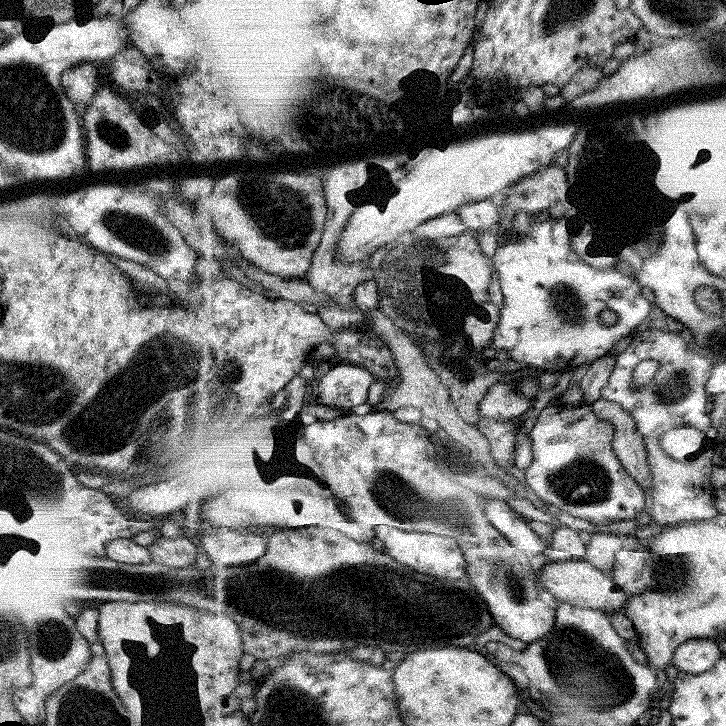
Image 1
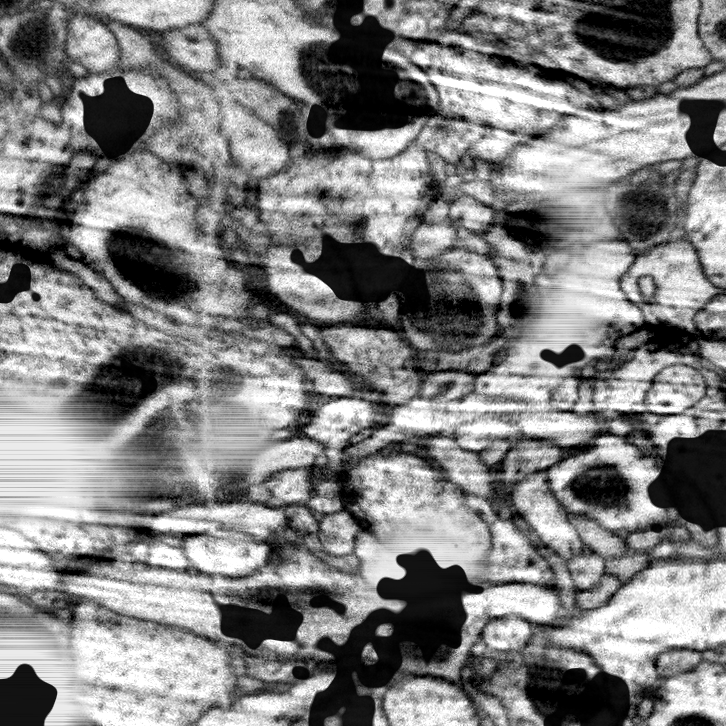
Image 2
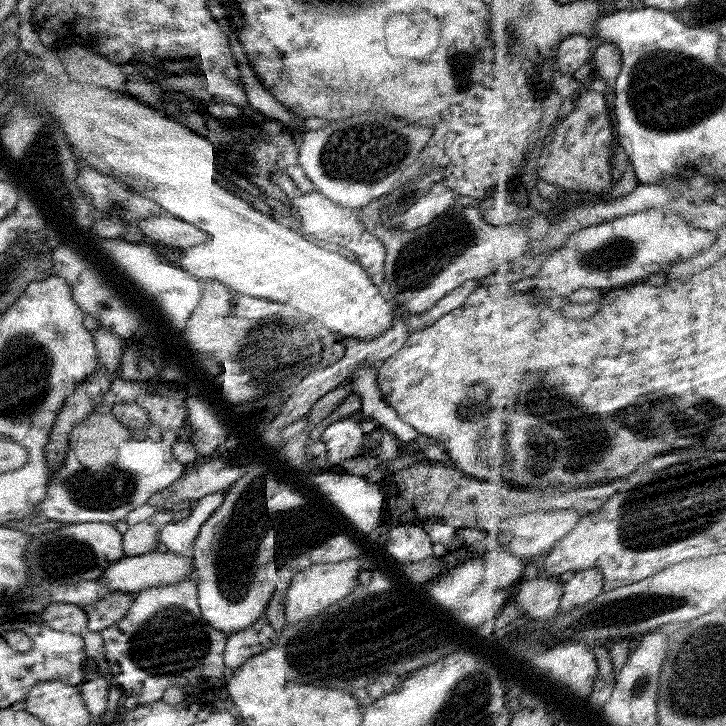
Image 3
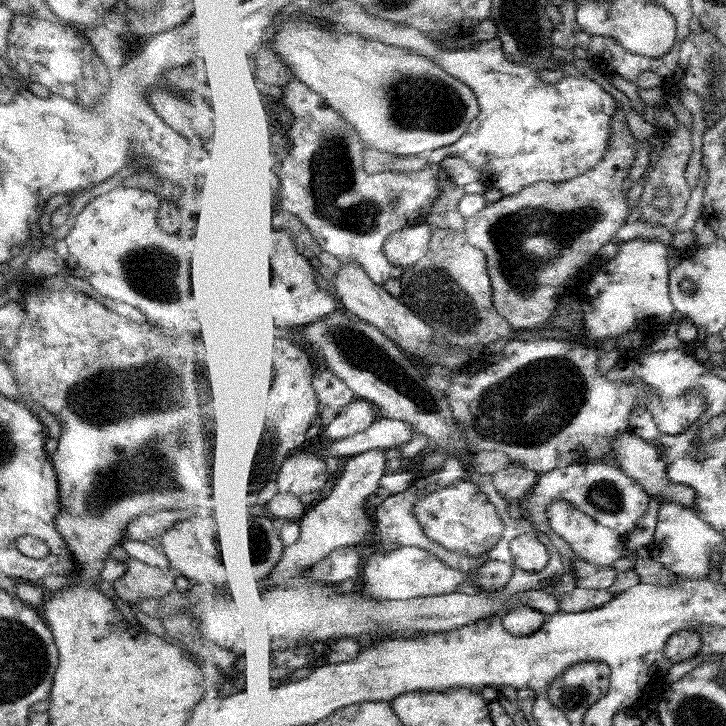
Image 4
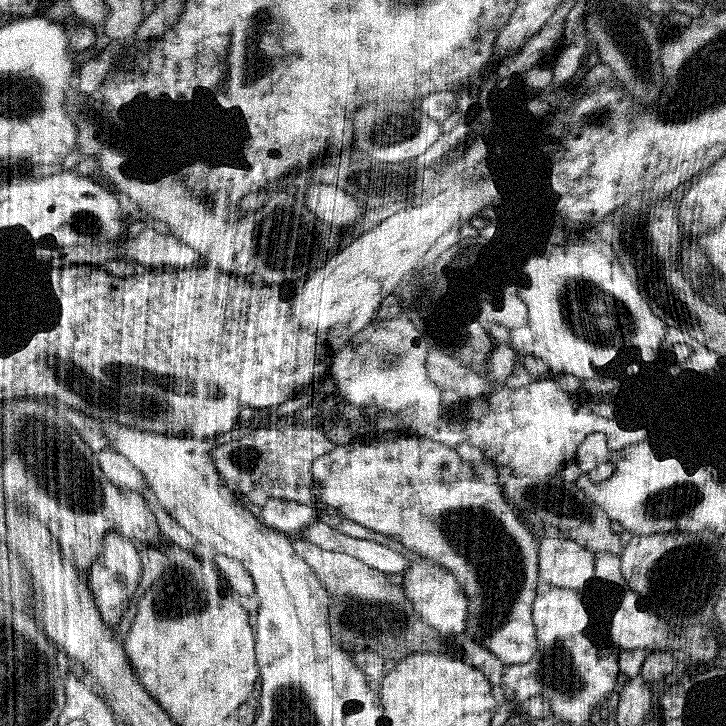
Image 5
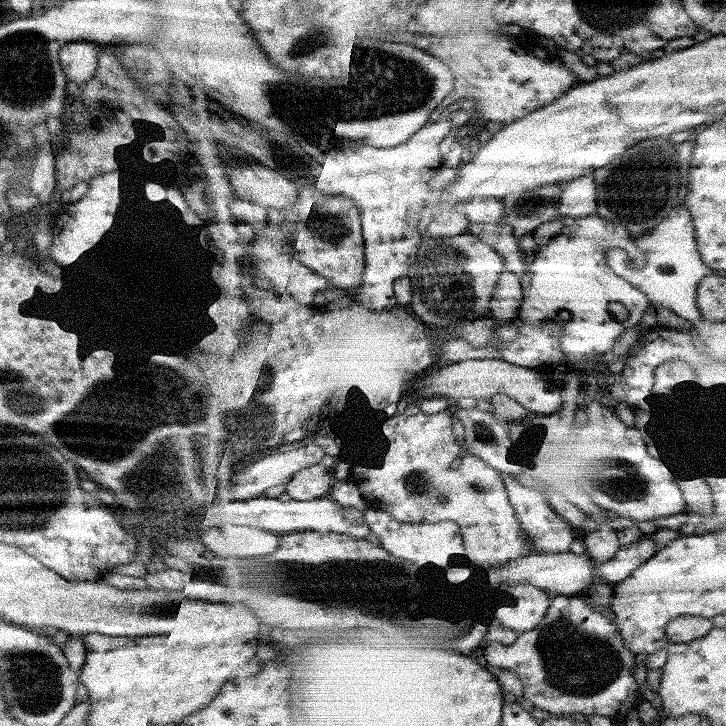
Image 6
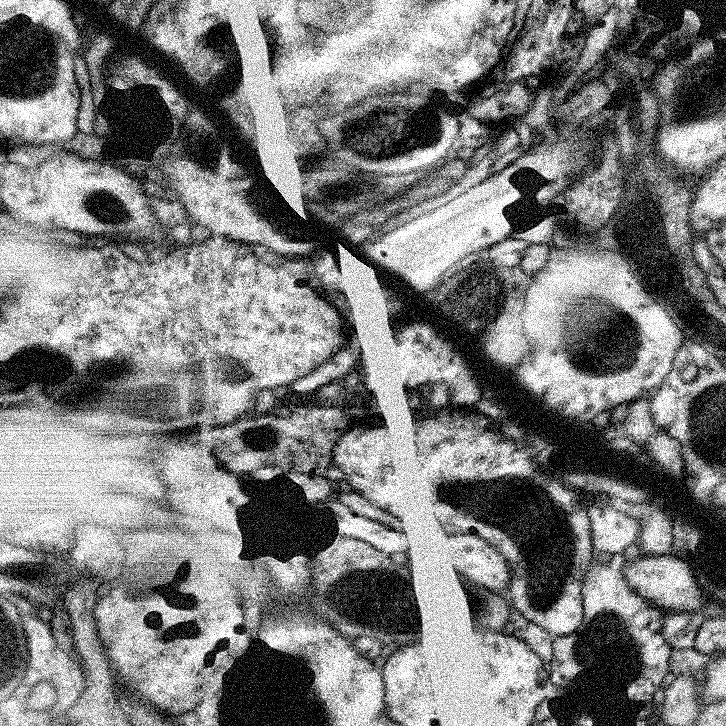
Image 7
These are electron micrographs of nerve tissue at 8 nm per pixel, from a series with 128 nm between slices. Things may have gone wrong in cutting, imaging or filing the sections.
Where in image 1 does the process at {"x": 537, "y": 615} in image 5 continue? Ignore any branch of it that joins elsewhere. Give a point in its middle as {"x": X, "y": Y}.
{"x": 588, "y": 673}

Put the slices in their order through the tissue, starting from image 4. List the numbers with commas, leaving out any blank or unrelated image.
4, 2, 6, 1, 3, 7, 5

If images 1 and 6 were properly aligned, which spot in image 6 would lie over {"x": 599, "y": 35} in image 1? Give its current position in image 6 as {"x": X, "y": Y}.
{"x": 651, "y": 22}

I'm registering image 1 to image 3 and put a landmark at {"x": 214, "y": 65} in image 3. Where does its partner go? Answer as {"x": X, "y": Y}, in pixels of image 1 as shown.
{"x": 496, "y": 42}

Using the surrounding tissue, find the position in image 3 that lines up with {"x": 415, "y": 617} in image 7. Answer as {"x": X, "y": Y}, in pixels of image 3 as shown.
{"x": 330, "y": 653}

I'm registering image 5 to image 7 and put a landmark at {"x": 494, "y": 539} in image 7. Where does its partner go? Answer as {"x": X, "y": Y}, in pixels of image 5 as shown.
{"x": 448, "y": 565}

